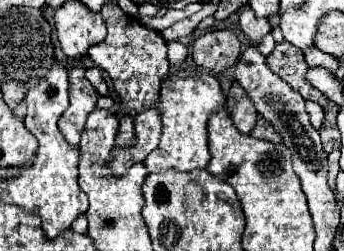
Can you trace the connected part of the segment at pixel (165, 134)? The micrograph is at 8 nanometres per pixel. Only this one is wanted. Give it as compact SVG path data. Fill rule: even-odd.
M174 70L166 76L160 88L160 100L158 100L158 114L162 120L162 138L156 150L152 150L144 158L144 166L148 168L148 174L164 172L164 170L196 170L206 168L210 162L208 152L208 118L210 114L224 104L226 96L222 94L222 88L218 80L206 72L206 70Z

